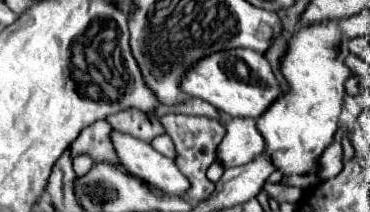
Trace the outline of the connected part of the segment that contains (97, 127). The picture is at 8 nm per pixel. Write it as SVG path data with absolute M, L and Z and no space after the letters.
M97 120L93 122L89 128L85 128L77 140L71 144L71 152L73 158L87 154L93 158L93 162L105 162L109 160L109 164L119 164L117 155L110 139L112 128L105 120Z

